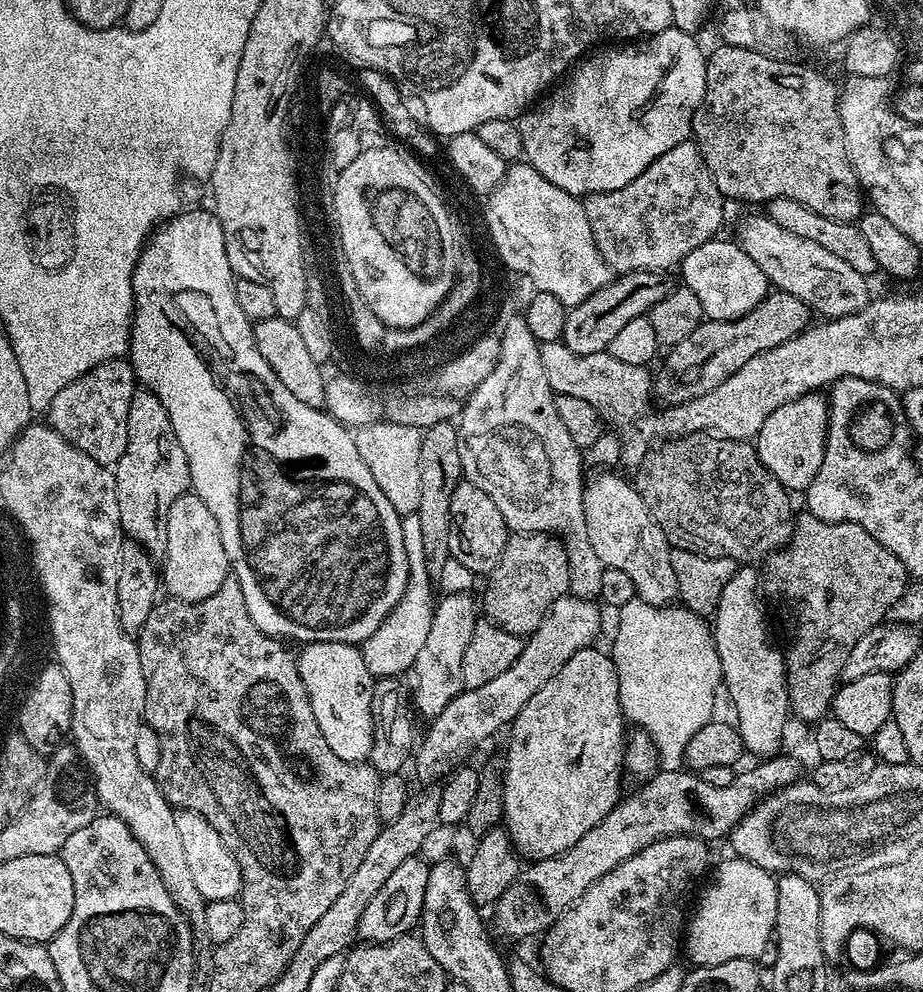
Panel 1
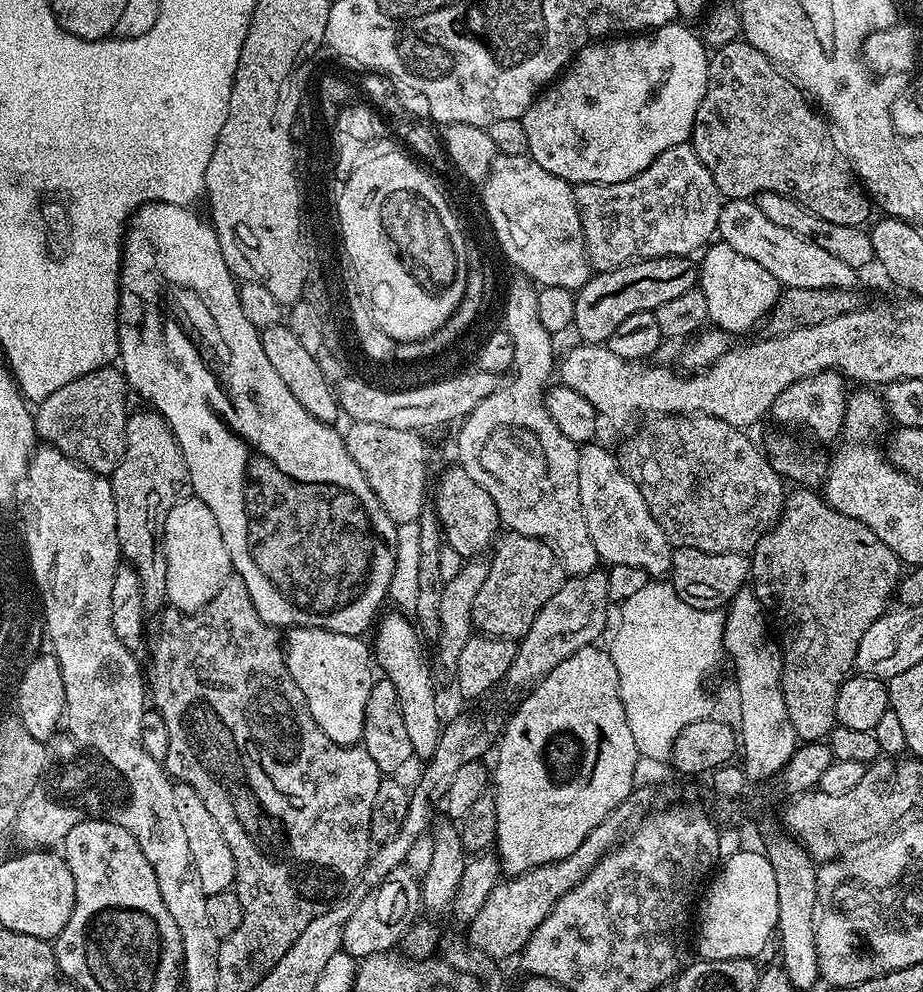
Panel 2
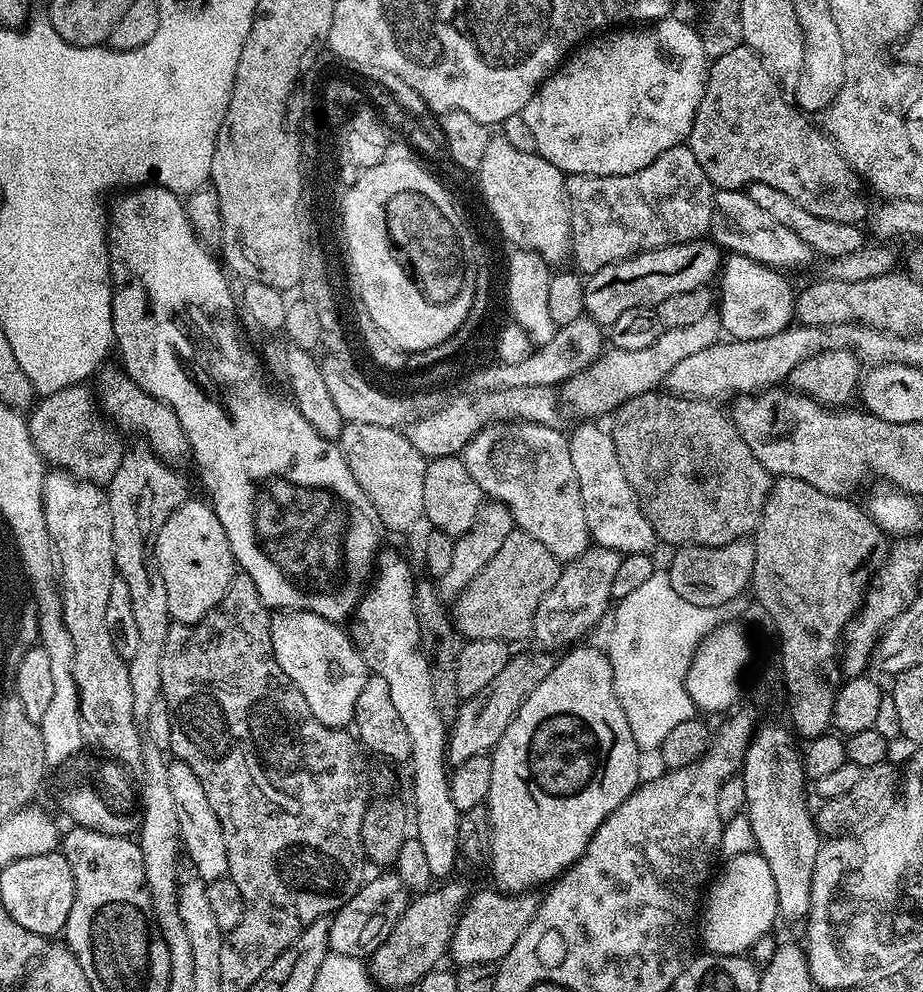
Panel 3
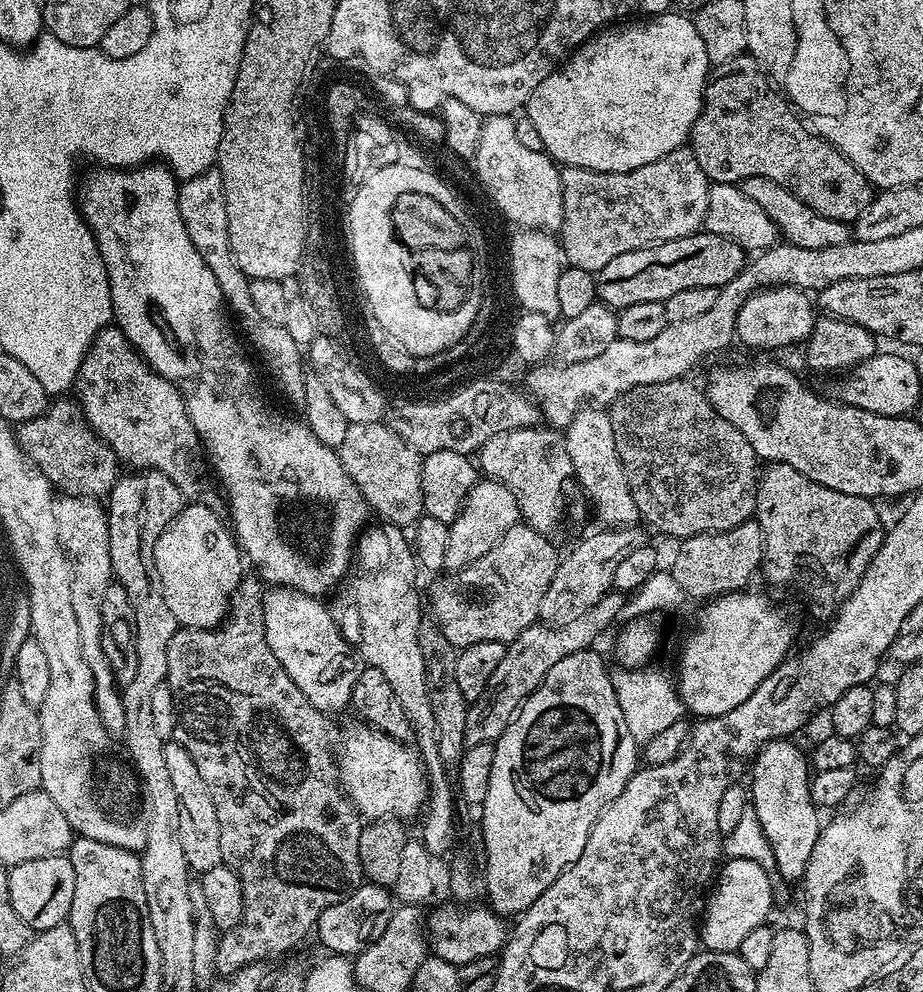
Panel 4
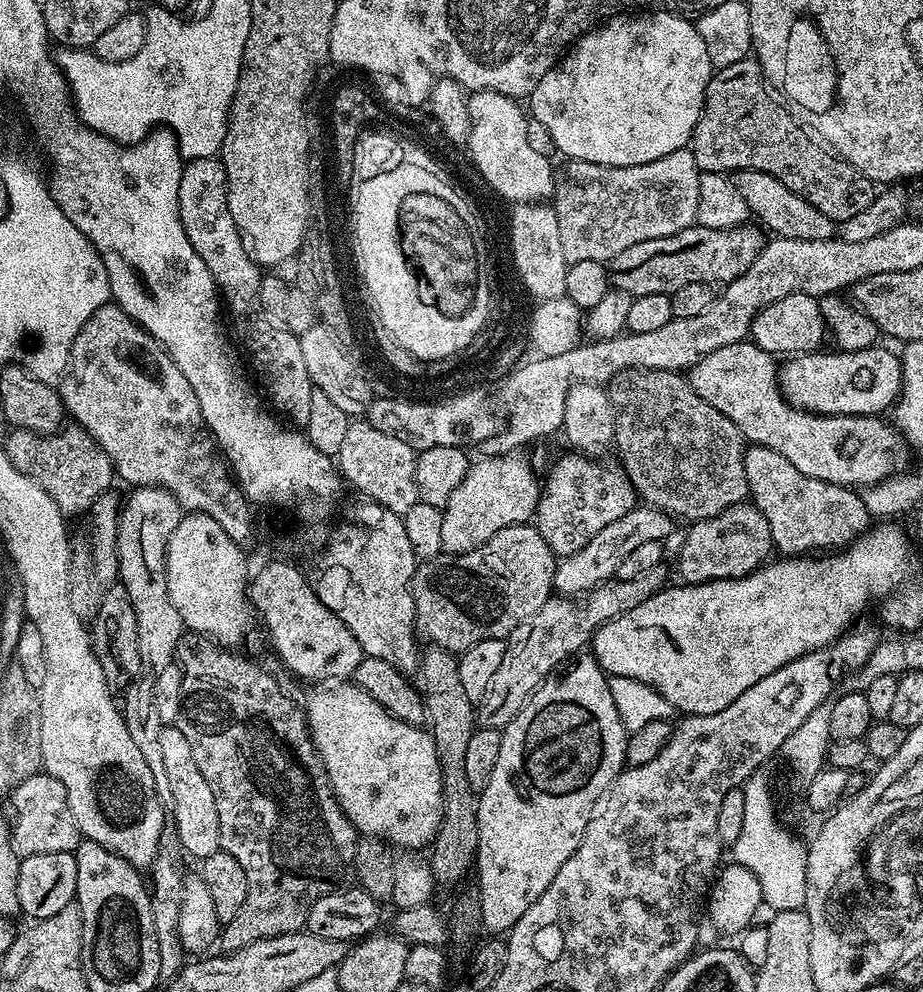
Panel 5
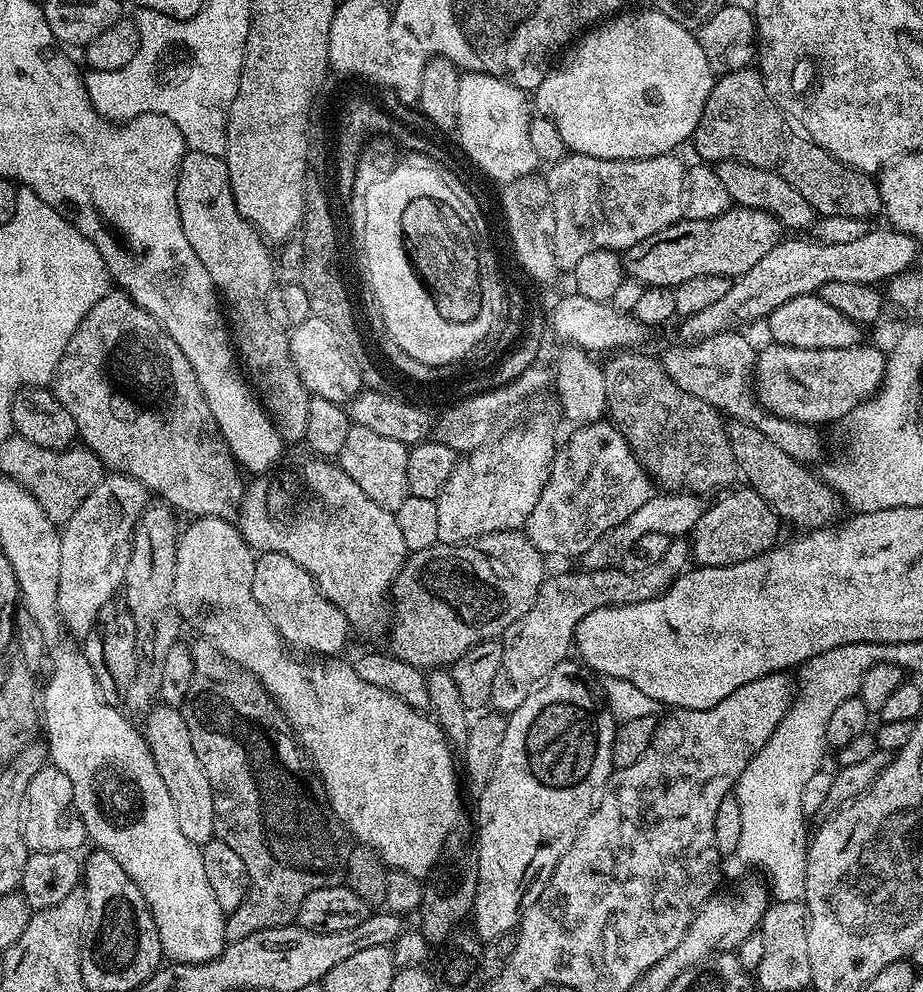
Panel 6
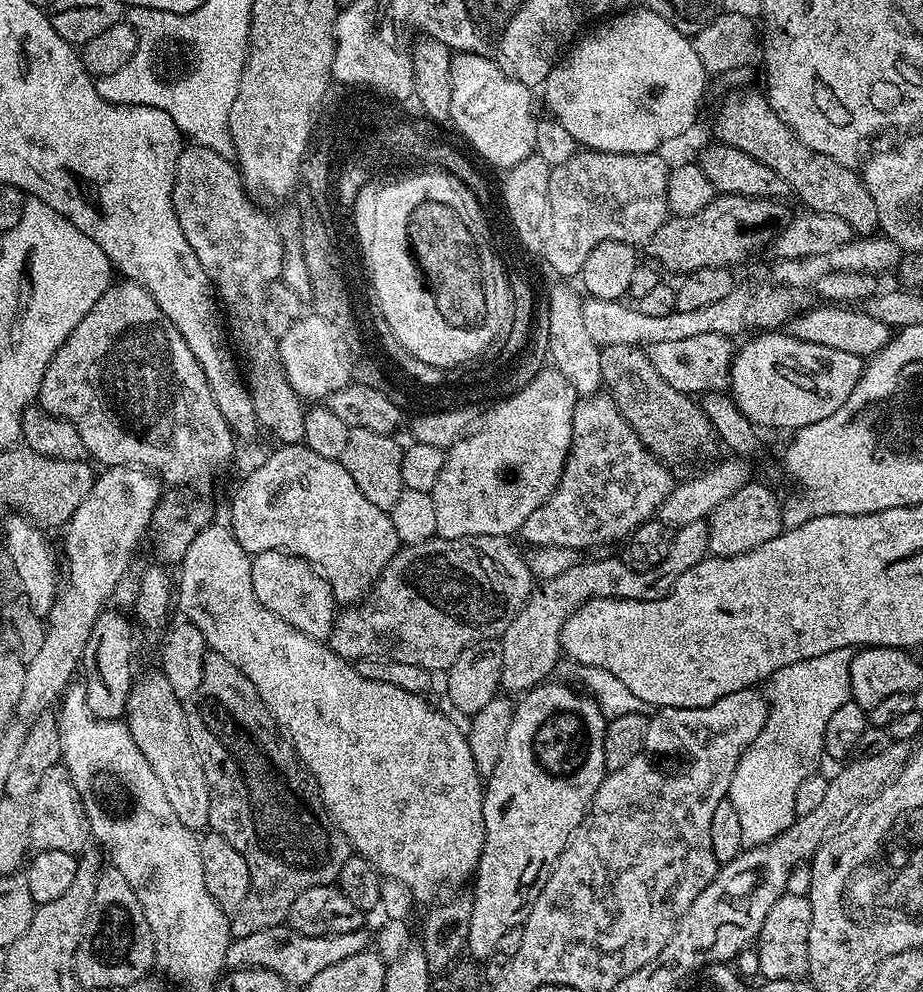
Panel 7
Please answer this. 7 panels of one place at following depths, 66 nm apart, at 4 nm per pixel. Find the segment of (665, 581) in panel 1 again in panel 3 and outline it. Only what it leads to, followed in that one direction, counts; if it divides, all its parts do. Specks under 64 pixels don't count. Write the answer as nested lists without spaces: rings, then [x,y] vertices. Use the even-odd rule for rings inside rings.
[[[582,422],[570,434],[570,459],[574,461],[574,474],[578,478],[578,490],[582,498],[582,510],[586,514],[589,537],[597,545],[621,554],[648,554],[658,544],[656,532],[646,518],[626,474],[622,462],[618,462],[618,450],[607,427],[599,428],[599,423]]]

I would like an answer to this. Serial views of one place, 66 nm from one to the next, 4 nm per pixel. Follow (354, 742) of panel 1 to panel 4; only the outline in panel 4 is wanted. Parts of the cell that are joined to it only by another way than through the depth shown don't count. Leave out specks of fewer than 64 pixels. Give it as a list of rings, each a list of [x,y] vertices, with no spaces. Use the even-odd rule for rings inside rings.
[[[272,586],[264,594],[264,621],[266,622],[266,642],[269,643],[270,650],[274,650],[274,658],[282,662],[282,670],[290,674],[294,686],[298,686],[298,690],[306,694],[308,701],[325,714],[333,714],[332,712],[338,711],[339,708],[347,709],[352,691],[362,671],[362,661],[357,656],[355,648],[351,648],[341,634],[329,605],[323,599],[299,592],[297,588]]]

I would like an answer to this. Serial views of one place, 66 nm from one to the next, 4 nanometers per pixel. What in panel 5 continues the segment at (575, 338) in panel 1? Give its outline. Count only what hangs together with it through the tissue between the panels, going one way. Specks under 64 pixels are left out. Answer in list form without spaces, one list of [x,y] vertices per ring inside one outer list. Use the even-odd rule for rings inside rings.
[[[693,226],[666,238],[650,238],[650,242],[638,242],[638,246],[622,250],[622,254],[611,260],[611,287],[635,298],[642,294],[671,294],[682,290],[682,286],[690,286],[690,282],[713,286],[728,284],[752,265],[754,258],[758,258],[765,246],[765,233],[759,227],[752,227],[714,230]]]

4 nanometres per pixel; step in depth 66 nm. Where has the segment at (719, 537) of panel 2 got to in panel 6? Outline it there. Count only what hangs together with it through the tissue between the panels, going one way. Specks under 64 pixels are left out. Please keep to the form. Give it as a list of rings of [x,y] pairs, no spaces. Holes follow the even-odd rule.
[[[620,350],[609,355],[608,364],[603,365],[607,415],[628,440],[636,461],[669,493],[683,492],[704,498],[707,492],[719,493],[735,485],[738,469],[721,413],[702,402],[702,398],[686,394],[686,390],[666,374],[659,359],[651,360],[640,353]]]

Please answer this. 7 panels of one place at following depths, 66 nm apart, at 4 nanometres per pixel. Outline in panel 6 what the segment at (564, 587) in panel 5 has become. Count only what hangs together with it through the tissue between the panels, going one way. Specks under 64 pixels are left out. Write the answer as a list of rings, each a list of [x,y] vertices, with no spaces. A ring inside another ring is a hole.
[[[683,492],[654,494],[641,509],[634,511],[624,522],[620,522],[614,529],[598,538],[597,542],[590,546],[590,550],[586,550],[580,557],[580,562],[583,563],[581,565],[587,571],[619,567],[624,561],[626,551],[630,550],[643,535],[660,533],[673,538],[687,537],[696,527],[698,518],[702,518],[705,507],[705,501],[699,496]]]

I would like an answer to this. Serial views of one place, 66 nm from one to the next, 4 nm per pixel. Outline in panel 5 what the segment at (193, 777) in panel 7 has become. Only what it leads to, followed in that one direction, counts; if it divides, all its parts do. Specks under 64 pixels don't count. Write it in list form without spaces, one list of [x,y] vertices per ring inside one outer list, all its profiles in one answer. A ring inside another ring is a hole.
[[[179,726],[161,727],[158,747],[162,754],[162,767],[166,770],[166,782],[170,782],[170,816],[176,819],[174,835],[180,841],[181,849],[193,856],[193,861],[210,858],[210,854],[221,851],[214,790],[210,790],[206,778],[202,778],[202,770],[198,770],[198,762],[194,762],[194,753],[190,751],[190,742],[186,742],[186,734],[182,734]]]

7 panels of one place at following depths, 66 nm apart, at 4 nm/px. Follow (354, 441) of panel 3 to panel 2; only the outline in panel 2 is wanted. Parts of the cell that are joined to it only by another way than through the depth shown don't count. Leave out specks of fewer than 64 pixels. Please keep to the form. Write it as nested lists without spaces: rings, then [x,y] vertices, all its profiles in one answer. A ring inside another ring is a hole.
[[[352,422],[343,433],[350,458],[358,462],[358,470],[366,474],[370,490],[378,494],[378,502],[388,517],[397,525],[417,522],[426,510],[424,495],[429,495],[428,452],[424,449],[424,436],[410,430],[394,430],[394,426],[378,426],[375,422]]]

